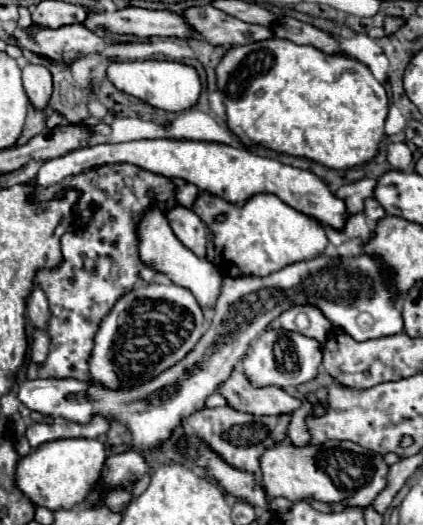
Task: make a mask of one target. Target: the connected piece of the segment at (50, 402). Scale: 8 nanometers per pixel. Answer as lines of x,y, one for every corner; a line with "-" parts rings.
318,254
312,260
288,264
286,268
272,272
270,276
224,278
222,292
214,308
214,320
208,332
182,362
168,368
150,382
130,390
114,392
98,384
78,382
72,378
24,380
18,386
18,400
26,408
36,410
44,416
60,416
72,422
88,422
94,414
124,422
132,432
134,446
128,452
110,456
106,460
100,486
130,486
148,472
144,452
160,446
182,418
204,408
204,400
212,392
216,392
216,388
230,376
236,362
244,358
248,346
260,336
260,332
266,330
266,326
274,318
286,312
286,308
294,304
312,304
336,328
344,330
358,342
404,332
402,312
396,306
398,292
388,270
390,268
378,256
370,254
350,258
330,258
326,254

